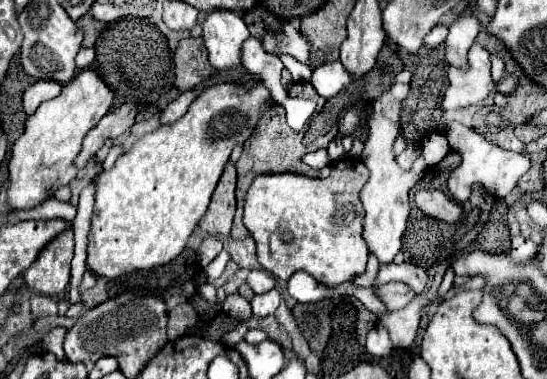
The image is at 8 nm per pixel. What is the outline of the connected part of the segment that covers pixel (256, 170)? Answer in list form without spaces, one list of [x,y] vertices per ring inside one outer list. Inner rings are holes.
[[[275,105],[271,111],[267,111],[263,115],[261,127],[255,129],[253,135],[247,139],[243,153],[237,161],[237,177],[239,179],[237,179],[237,213],[235,213],[233,231],[231,231],[233,241],[245,241],[247,237],[251,237],[249,229],[243,225],[243,199],[255,177],[267,175],[267,173],[299,173],[299,175],[307,175],[307,177],[327,177],[329,175],[329,167],[311,169],[301,161],[303,155],[308,152],[308,148],[301,141],[303,141],[303,133],[295,133],[289,129],[289,125],[285,121],[285,109],[281,105]],[[269,113],[271,113],[271,123],[269,123]]]

